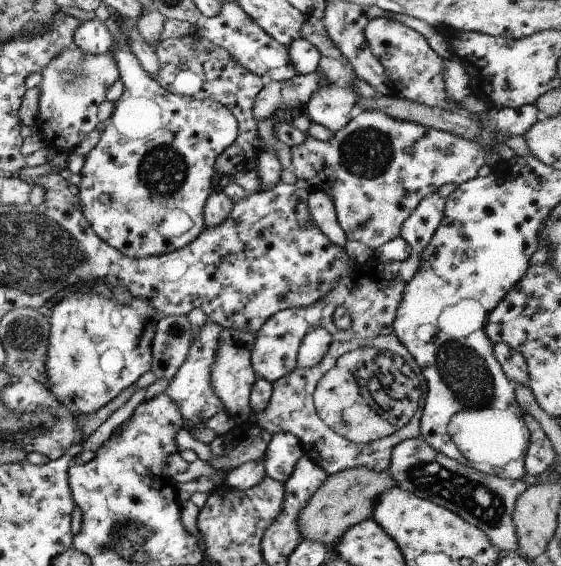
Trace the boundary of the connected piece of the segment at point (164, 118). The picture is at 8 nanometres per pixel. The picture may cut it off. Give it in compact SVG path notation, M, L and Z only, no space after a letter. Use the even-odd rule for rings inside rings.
M120 27L120 36L118 48L114 53L115 62L119 70L119 78L124 84L124 93L115 104L114 112L110 115L108 125L101 132L99 142L92 148L92 150L85 156L85 163L81 169L78 204L81 211L84 213L85 219L90 223L92 230L108 245L119 250L120 253L130 258L143 259L147 257L157 257L160 255L167 255L174 251L179 251L181 248L188 246L190 243L198 238L198 235L205 229L204 209L206 201L214 190L222 190L220 187L215 187L212 183L212 178L218 172L214 168L214 163L217 161L226 148L234 144L239 135L239 124L236 120L234 112L226 108L223 104L212 99L195 99L189 96L175 95L163 86L156 82L140 64L136 55L129 49L127 37L123 34Z

